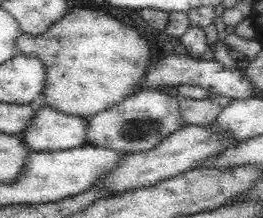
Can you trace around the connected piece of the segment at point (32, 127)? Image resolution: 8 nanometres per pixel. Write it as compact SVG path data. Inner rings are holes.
M47 104L36 108L31 124L20 135L21 141L32 152L69 150L87 144L87 121L84 117L63 114Z

